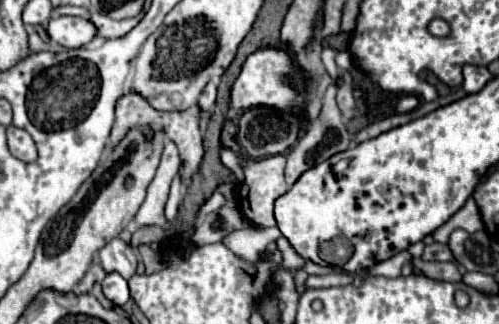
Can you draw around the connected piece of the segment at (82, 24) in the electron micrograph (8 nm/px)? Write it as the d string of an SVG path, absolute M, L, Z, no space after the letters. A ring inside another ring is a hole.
M51 17L47 23L47 33L51 41L67 49L77 49L87 45L97 35L97 29L83 17Z

